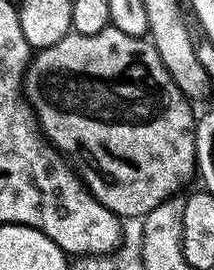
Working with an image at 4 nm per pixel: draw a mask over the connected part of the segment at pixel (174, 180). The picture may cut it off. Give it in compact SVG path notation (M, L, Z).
M111 27L98 31L98 35L82 35L81 33L70 32L62 39L58 39L58 43L54 43L54 47L41 49L33 56L26 74L26 96L37 121L40 122L40 132L44 134L45 138L55 148L60 150L65 158L75 162L78 166L81 181L96 196L98 203L105 205L111 213L116 214L121 219L127 219L127 217L143 219L147 213L154 211L154 207L158 207L158 203L168 201L171 197L177 196L181 192L180 188L191 177L194 177L194 174L197 172L197 114L195 112L192 114L193 106L188 98L174 83L174 79L170 79L170 75L166 71L166 67L162 63L162 59L152 45L151 40L143 37L131 37Z

